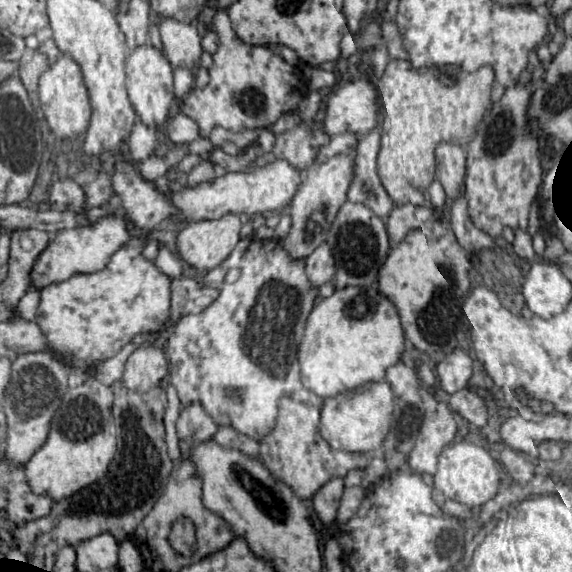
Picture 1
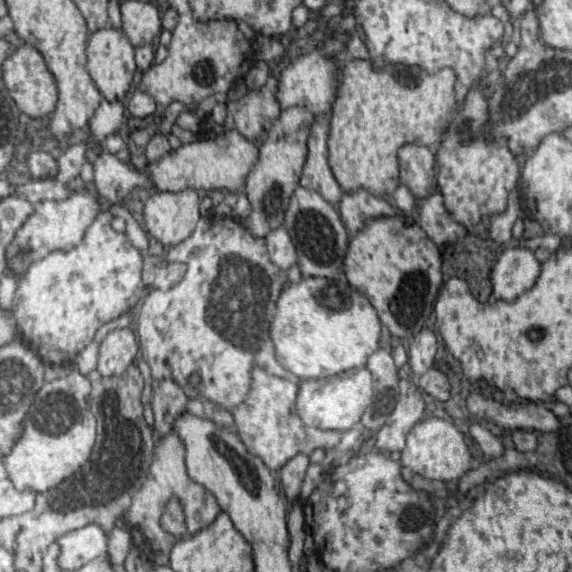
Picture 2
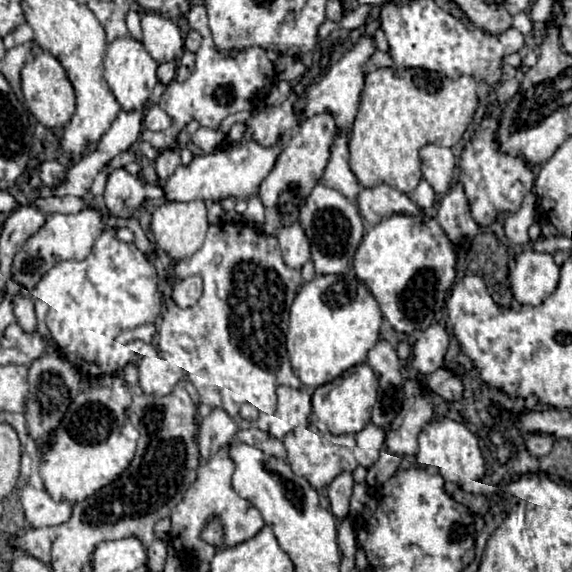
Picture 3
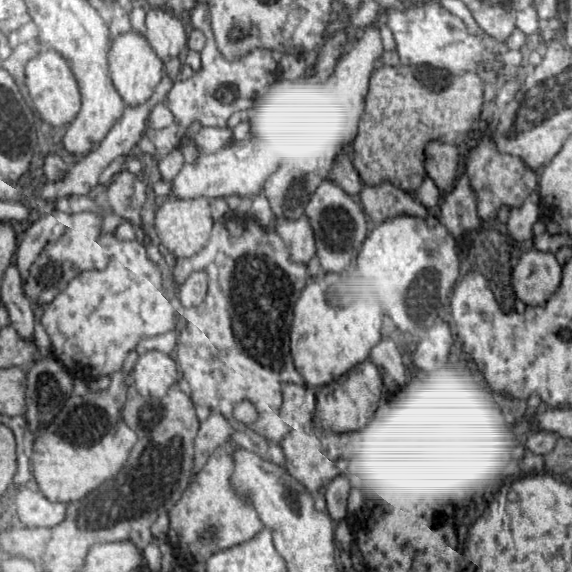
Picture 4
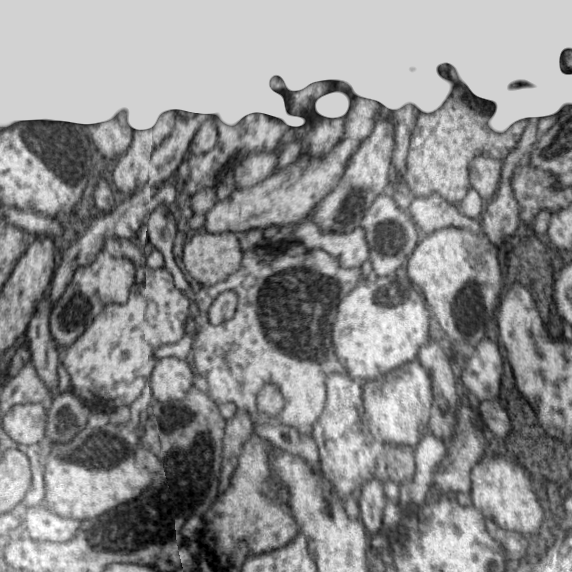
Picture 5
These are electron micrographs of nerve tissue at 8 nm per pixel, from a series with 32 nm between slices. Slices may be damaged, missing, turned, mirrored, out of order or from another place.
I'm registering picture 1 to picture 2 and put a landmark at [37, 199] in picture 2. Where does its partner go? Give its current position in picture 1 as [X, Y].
[56, 228]

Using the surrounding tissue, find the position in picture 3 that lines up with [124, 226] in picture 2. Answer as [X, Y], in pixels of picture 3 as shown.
[133, 238]

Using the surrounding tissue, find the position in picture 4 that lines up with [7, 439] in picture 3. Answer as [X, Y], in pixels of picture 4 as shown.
[4, 441]

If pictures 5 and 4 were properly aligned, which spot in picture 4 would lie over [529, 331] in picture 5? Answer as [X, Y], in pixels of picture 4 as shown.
[480, 309]

